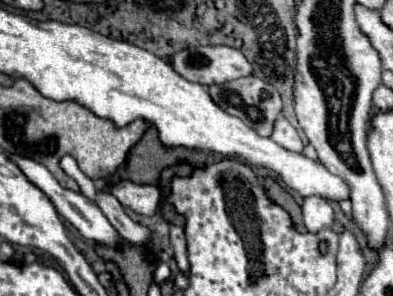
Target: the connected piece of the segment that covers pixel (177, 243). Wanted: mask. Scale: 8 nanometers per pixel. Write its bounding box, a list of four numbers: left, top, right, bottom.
[170,225,190,273]

